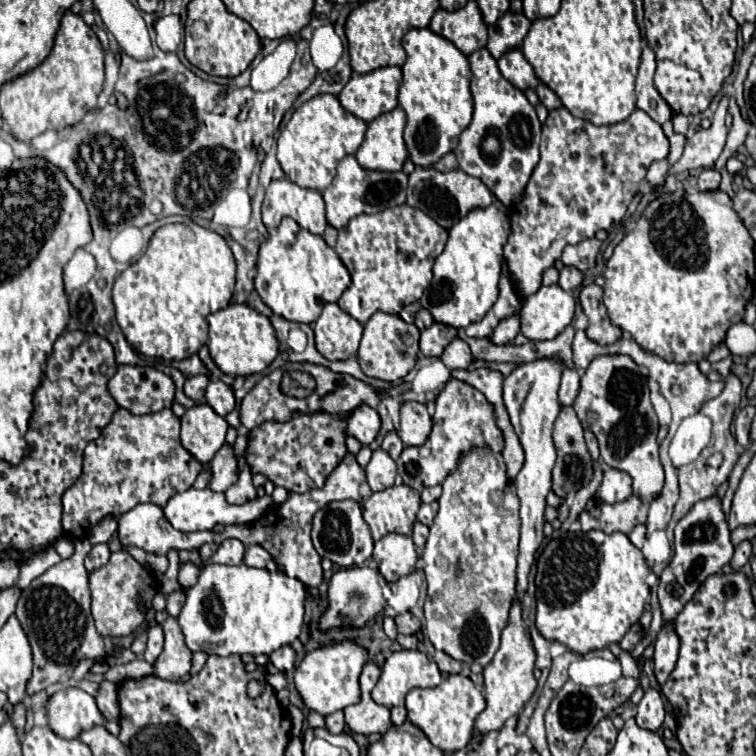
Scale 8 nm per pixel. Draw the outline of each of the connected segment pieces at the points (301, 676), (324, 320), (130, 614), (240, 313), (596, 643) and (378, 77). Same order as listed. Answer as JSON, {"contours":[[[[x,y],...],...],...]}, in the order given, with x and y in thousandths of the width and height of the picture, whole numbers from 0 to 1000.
{"contours":[[[[456,847],[454,852],[419,857],[409,862],[393,881],[390,910],[409,939],[417,939],[427,947],[440,944],[446,939],[454,939],[456,934],[475,929],[475,892],[485,873],[488,865],[462,847]]],[[[443,399],[427,407],[427,415],[414,426],[419,463],[433,476],[459,476],[472,471],[480,429],[454,413]]],[[[149,730],[139,749],[118,759],[118,775],[123,791],[120,810],[134,841],[171,841],[192,823],[192,812],[205,786],[202,762],[171,730]]],[[[303,402],[274,418],[276,423],[276,466],[292,492],[303,497],[332,497],[348,492],[366,471],[369,452],[353,418],[329,402]]],[[[750,701],[745,709],[729,712],[710,738],[710,833],[718,844],[737,847],[763,865],[776,865],[782,860],[821,849],[827,836],[848,817],[853,807],[853,796],[858,794],[858,759],[861,751],[856,749],[848,728],[840,725],[824,704],[800,706],[792,701],[782,701],[763,706]]],[[[499,90],[485,98],[467,98],[448,124],[451,140],[472,156],[491,161],[507,148],[517,148],[525,135],[530,90]]]]}

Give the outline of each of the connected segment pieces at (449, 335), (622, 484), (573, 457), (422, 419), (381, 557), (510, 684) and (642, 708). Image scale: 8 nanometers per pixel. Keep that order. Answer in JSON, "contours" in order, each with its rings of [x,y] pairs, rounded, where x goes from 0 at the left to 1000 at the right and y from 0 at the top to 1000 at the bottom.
{"contours":[[[[573,426],[567,434],[562,434],[557,439],[557,466],[562,471],[583,471],[589,458],[604,444],[604,437],[602,434],[591,434],[591,429],[581,429],[581,426]]],[[[800,619],[798,640],[795,640],[795,661],[813,667],[813,664],[824,664],[835,653],[837,653],[835,630],[829,630],[829,624],[819,624],[813,619]]],[[[755,537],[742,540],[742,545],[734,556],[731,582],[734,582],[734,595],[737,595],[737,611],[731,619],[729,648],[739,659],[747,659],[750,653],[758,653],[758,651],[769,648],[771,643],[776,643],[784,632],[784,608],[782,608],[782,601],[779,601],[774,582],[771,582],[771,563],[769,563],[769,558],[766,558],[766,553]]],[[[533,532],[530,563],[525,569],[536,590],[560,590],[570,571],[570,550],[557,532]]],[[[507,709],[507,714],[496,717],[493,741],[499,743],[501,759],[512,770],[525,770],[530,762],[544,759],[553,737],[549,720],[541,709]]],[[[681,794],[679,804],[676,804],[676,815],[673,815],[673,825],[665,833],[663,841],[663,854],[655,862],[655,870],[647,881],[642,881],[639,892],[642,892],[642,926],[644,926],[644,937],[628,950],[628,971],[644,971],[644,968],[657,968],[668,960],[668,955],[676,947],[687,947],[687,942],[692,939],[692,934],[702,926],[708,910],[710,910],[710,899],[705,894],[705,884],[708,884],[708,860],[702,852],[702,844],[694,833],[694,825],[689,820],[689,802]]],[[[858,910],[848,929],[843,931],[843,958],[853,966],[869,966],[877,958],[880,937],[877,937],[877,923],[872,910]]]]}

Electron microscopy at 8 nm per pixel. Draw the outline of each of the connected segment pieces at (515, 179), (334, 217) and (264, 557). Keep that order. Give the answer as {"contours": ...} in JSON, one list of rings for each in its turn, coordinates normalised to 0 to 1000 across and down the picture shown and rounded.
{"contours":[[[[634,63],[626,71],[620,71],[620,85],[623,85],[623,95],[626,95],[623,122],[626,122],[626,132],[628,132],[628,148],[626,148],[623,164],[607,180],[602,206],[604,206],[607,222],[612,228],[634,235],[668,272],[676,272],[689,265],[694,246],[700,241],[700,233],[713,214],[716,164],[713,164],[708,143],[700,138],[694,124],[663,101],[663,95],[657,90],[657,79],[649,74],[649,69],[644,69],[644,63]]],[[[456,206],[446,220],[446,233],[430,249],[427,265],[433,272],[433,294],[440,302],[454,302],[464,288],[475,283],[499,283],[509,275],[522,275],[536,267],[538,230],[536,228],[499,228],[475,220],[470,206]]],[[[327,722],[324,728],[324,735],[321,735],[321,743],[327,749],[335,749],[335,751],[353,751],[353,754],[372,754],[364,743],[364,738],[358,733],[353,733],[345,722]]]]}

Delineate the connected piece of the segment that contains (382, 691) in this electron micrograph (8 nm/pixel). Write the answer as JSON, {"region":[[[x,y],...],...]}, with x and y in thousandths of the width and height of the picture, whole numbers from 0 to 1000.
{"region":[[[554,860],[520,862],[509,878],[491,921],[512,937],[533,934],[536,921],[546,910],[573,910],[583,902],[583,889],[573,873]]]}

